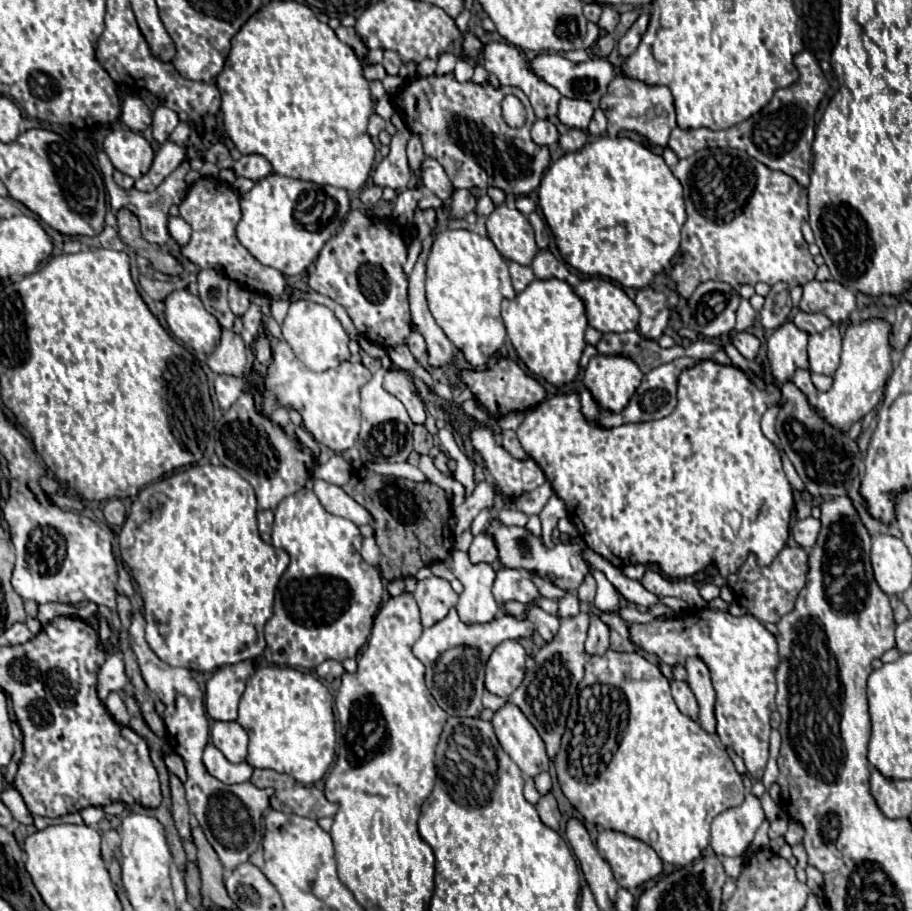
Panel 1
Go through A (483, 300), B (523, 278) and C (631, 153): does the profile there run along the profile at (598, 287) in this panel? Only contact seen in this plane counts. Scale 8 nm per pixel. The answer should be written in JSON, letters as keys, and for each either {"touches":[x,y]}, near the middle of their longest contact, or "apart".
{"A":"apart","B":"apart","C":{"touches":[606,278]}}

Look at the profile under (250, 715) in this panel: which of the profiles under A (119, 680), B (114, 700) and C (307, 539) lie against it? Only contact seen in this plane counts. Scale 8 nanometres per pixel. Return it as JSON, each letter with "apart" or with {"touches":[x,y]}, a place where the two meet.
{"A":"apart","B":"apart","C":{"touches":[280,665]}}

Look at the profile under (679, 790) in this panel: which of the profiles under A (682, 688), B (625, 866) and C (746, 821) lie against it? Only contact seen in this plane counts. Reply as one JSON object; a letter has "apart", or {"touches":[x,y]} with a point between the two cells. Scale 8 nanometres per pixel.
{"A":{"touches":[677,706]},"B":{"touches":[637,839]},"C":{"touches":[719,813]}}

